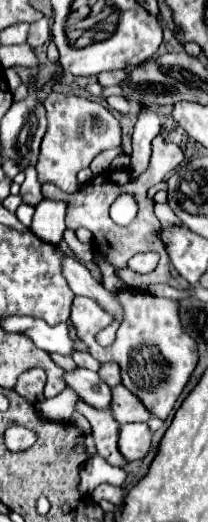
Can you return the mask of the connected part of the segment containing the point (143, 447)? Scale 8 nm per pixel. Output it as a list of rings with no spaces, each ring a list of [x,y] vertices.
[[[126,423],[118,431],[118,449],[124,459],[142,459],[150,449],[150,429],[146,423]]]

